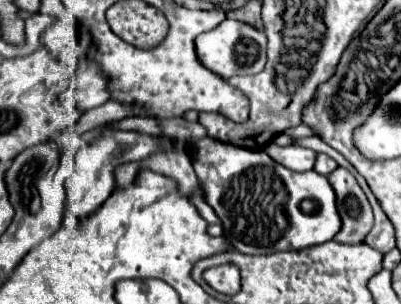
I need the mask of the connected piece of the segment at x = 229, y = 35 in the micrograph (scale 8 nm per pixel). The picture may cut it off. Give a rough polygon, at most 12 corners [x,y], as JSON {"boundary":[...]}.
{"boundary":[[237,19],[197,37],[199,61],[229,79],[265,67],[267,37]]}

